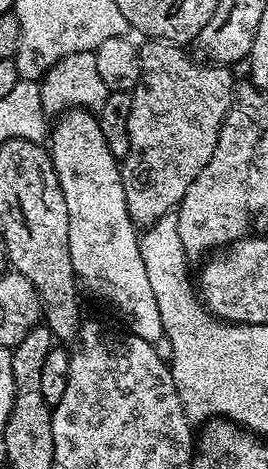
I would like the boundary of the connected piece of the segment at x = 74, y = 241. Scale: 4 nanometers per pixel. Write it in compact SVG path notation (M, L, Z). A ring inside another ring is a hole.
M79 107L65 111L50 134L54 172L68 207L70 259L79 285L116 308L129 332L156 344L164 330L139 250L139 233L126 208L121 165L106 145L99 119Z

